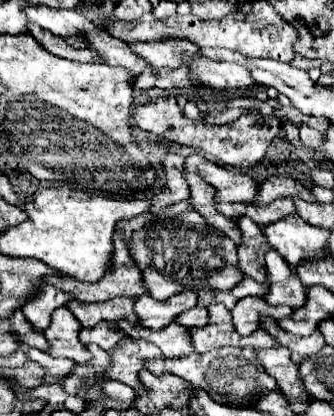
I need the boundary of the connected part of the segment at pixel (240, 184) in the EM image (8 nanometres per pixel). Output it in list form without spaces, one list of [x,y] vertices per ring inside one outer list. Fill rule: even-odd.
[[[199,155],[186,158],[185,168],[200,174],[208,184],[212,184],[218,190],[216,202],[254,204],[254,196],[258,194],[260,184],[248,174],[238,172],[238,170],[226,170]]]

